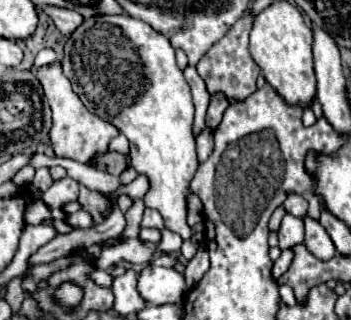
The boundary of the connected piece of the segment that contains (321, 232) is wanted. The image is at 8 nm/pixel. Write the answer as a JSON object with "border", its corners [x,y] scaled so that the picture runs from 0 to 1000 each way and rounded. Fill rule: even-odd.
{"border":[[[869,672],[863,691],[869,691],[869,766],[875,766],[875,778],[920,816],[943,809],[954,797],[954,766],[943,753],[937,728],[920,716],[920,703],[903,684],[886,684],[880,672]]]}

